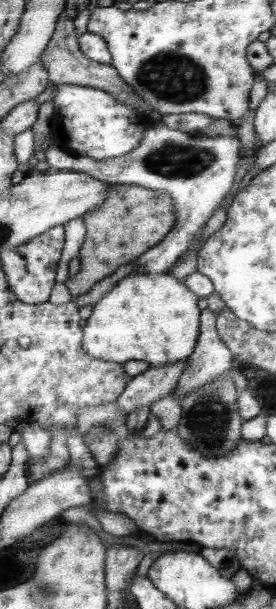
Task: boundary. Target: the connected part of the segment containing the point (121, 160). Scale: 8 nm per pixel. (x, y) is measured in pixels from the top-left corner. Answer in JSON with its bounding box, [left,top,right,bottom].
[44,124,241,277]

